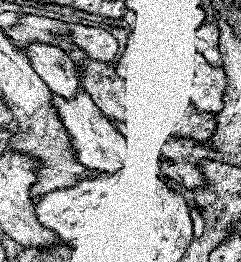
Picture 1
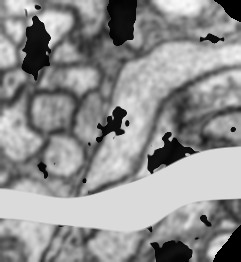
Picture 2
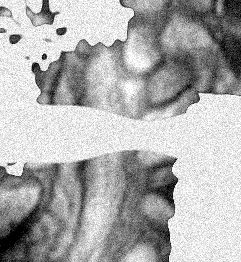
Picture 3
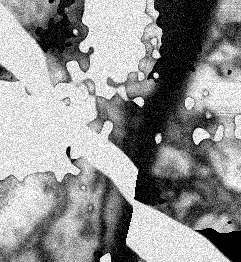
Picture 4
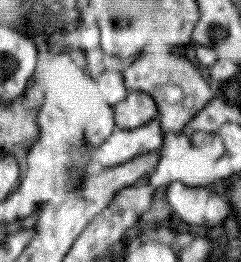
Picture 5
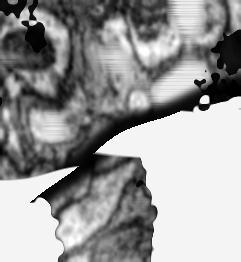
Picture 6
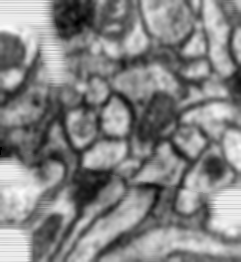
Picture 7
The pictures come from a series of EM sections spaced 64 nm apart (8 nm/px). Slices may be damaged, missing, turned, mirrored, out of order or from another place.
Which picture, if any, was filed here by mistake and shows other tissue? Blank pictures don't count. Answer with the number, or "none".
1

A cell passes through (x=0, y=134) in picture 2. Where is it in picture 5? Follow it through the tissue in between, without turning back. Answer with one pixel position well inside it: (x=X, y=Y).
(x=146, y=74)

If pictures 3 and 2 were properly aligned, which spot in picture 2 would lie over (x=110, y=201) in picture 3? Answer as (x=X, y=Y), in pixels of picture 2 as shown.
(x=150, y=67)

